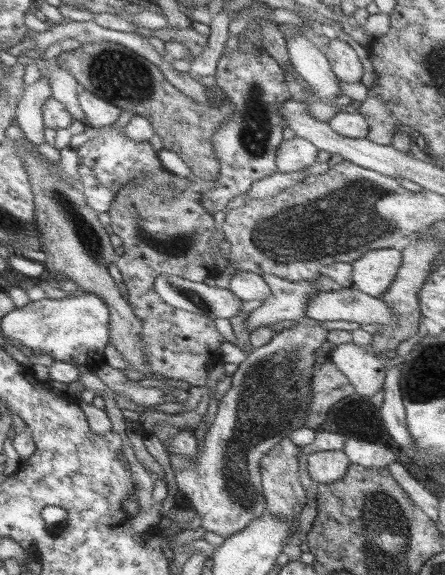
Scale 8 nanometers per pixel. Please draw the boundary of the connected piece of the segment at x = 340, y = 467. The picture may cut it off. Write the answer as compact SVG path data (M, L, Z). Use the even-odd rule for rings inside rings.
M319 451L309 453L307 457L307 475L313 485L329 485L339 481L349 469L349 461L343 451Z

